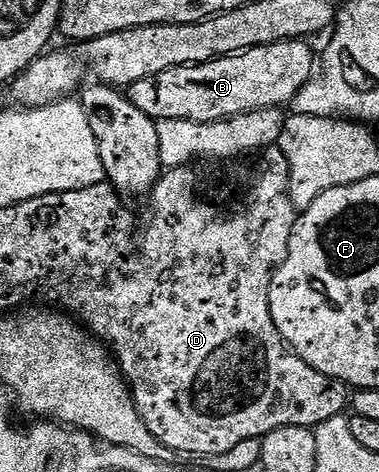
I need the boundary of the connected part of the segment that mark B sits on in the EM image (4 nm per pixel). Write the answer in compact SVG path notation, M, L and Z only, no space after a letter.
M284 39L262 47L252 47L235 55L224 55L212 63L194 63L191 67L172 67L163 73L155 73L143 81L135 81L127 88L127 96L136 109L141 109L153 120L174 119L196 123L218 123L234 119L237 115L251 113L268 107L284 108L292 104L293 98L314 78L315 55L308 42L299 39Z

